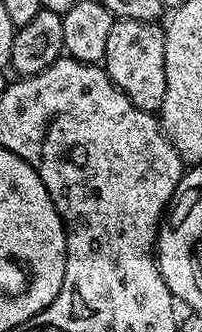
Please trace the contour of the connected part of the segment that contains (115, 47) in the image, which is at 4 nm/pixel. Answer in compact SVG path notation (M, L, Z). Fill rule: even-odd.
M115 19L112 31L108 33L108 50L104 67L110 81L127 96L133 104L145 112L157 113L164 102L166 79L164 78L164 38L166 33L161 23L140 22L139 20Z

